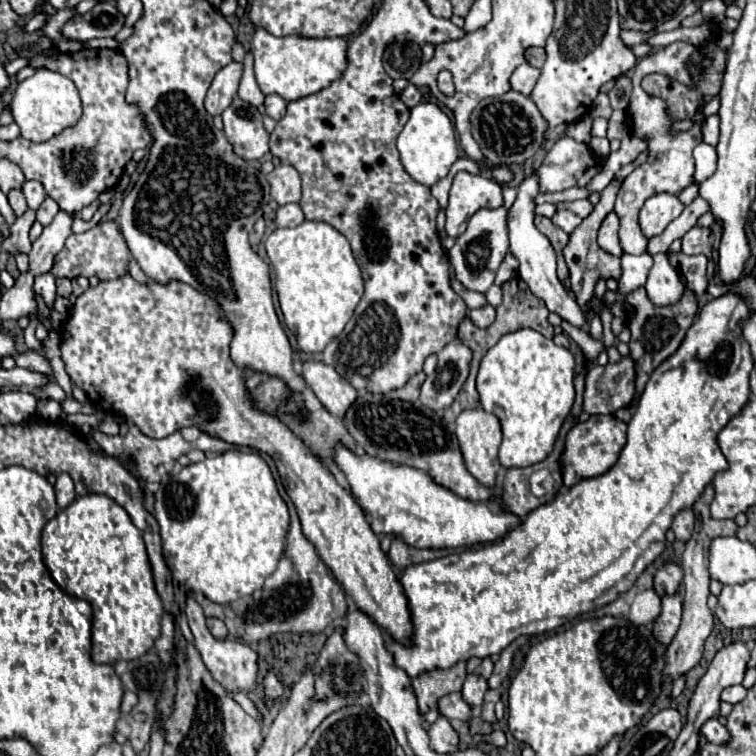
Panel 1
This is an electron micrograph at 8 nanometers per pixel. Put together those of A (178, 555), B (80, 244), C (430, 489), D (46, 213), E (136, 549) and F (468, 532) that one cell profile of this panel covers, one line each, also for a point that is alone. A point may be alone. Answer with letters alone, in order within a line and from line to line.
A
B
C F
D
E

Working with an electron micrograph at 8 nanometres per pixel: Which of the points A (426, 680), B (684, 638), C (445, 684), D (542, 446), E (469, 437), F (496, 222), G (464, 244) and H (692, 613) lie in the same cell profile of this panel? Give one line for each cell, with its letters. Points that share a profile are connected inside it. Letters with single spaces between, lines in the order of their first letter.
A C
B H
D
E
F G

